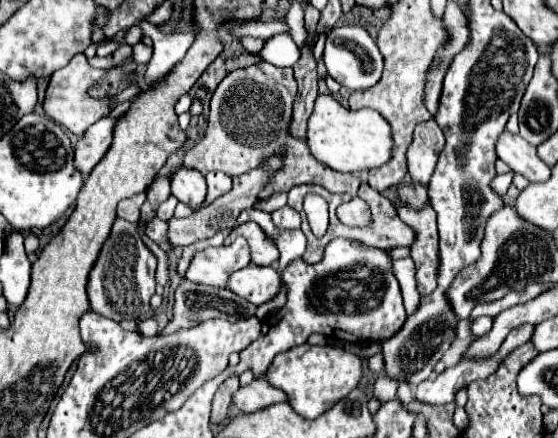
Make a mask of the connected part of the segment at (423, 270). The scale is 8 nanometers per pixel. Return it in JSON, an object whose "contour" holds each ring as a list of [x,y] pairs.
{"contour":[[[397,207],[399,217],[415,231],[415,241],[411,245],[411,259],[417,267],[417,289],[427,295],[435,289],[435,267],[437,267],[437,215],[431,207],[423,211]]]}

